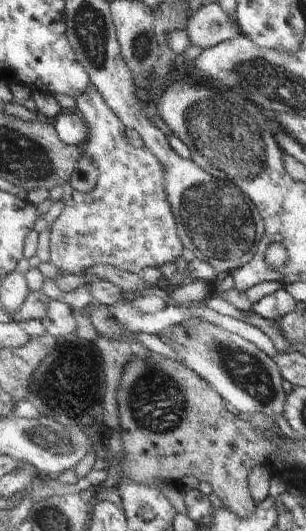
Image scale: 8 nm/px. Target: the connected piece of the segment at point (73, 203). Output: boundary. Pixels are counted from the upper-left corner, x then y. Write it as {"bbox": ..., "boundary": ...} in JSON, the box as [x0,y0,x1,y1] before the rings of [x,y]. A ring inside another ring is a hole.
{"bbox":[50,84,183,275],"boundary":[[[92,84],[92,92],[75,99],[77,108],[88,126],[88,138],[81,148],[86,158],[93,161],[98,173],[94,189],[87,193],[77,192],[71,184],[62,185],[62,202],[64,208],[51,227],[50,262],[61,271],[71,274],[85,274],[96,265],[111,267],[141,275],[145,268],[163,268],[165,264],[174,263],[182,256],[183,247],[180,238],[175,236],[175,216],[171,216],[166,192],[166,173],[157,154],[146,145],[135,148],[127,142],[125,124],[120,117],[106,104],[104,97]]]}

